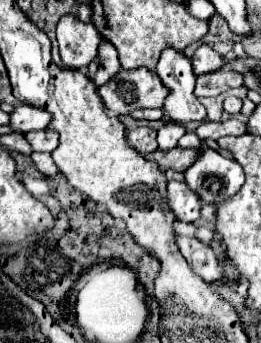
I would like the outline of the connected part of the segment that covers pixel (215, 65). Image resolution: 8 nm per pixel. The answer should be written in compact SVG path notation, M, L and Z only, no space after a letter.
M202 44L192 58L192 66L194 66L194 74L202 76L202 74L210 74L216 72L224 66L224 60L220 54L216 54L208 44Z

